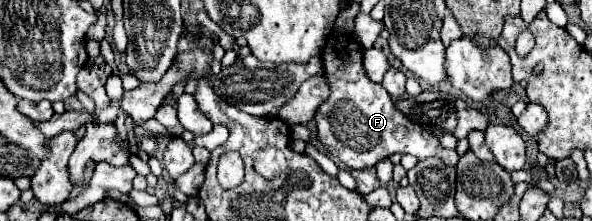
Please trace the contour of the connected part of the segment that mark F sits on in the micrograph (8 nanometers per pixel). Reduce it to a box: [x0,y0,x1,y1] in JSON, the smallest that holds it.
[317,33,459,169]

